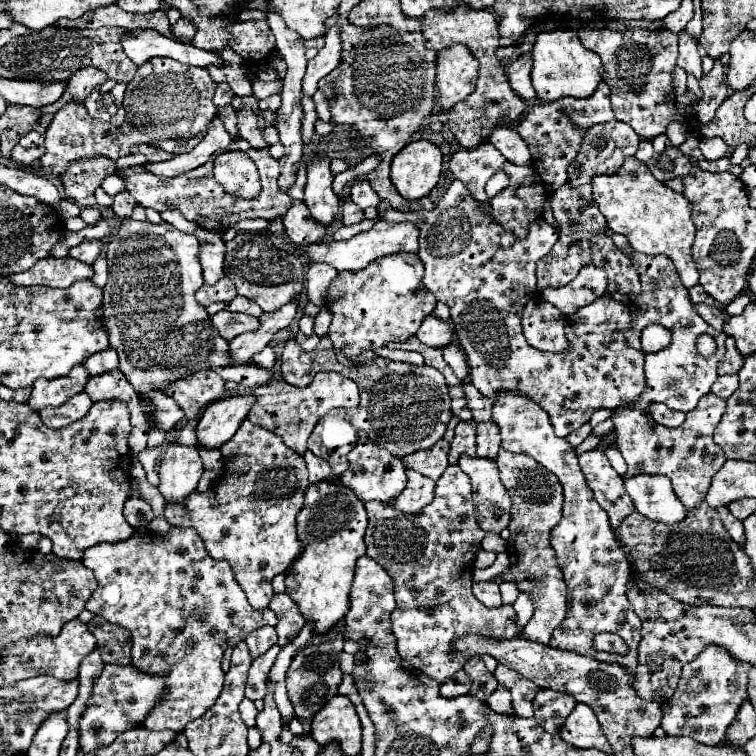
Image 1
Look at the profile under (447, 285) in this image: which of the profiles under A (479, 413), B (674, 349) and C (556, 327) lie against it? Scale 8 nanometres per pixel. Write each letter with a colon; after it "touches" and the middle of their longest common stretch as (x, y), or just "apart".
A: touches (479, 390)
B: touches (629, 330)
C: touches (533, 346)

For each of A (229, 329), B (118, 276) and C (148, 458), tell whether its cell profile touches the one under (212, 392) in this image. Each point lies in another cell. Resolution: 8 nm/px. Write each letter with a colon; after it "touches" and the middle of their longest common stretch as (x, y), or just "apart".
A: apart
B: touches (176, 381)
C: apart

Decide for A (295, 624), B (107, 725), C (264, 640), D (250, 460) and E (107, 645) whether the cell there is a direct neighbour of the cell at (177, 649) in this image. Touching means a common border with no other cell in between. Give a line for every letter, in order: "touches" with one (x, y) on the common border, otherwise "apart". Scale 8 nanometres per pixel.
A: touches (275, 615)
B: touches (157, 675)
C: touches (259, 627)
D: touches (222, 559)
E: touches (122, 628)

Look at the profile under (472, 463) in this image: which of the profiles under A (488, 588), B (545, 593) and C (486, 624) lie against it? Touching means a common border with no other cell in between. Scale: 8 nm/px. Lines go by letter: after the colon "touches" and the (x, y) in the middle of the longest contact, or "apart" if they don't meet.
A: apart
B: touches (507, 491)
C: touches (472, 497)

